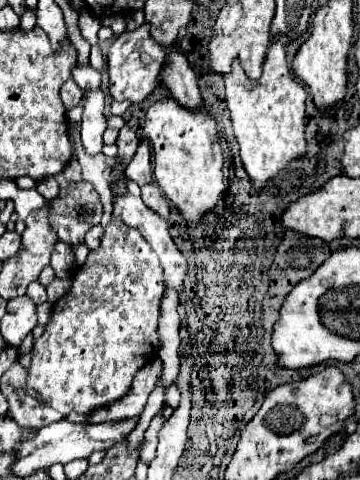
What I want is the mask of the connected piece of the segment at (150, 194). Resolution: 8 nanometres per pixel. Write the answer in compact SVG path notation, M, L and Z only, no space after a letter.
M149 183L149 185L143 185L141 187L141 193L143 193L143 201L147 207L151 207L161 219L167 219L169 217L169 201L163 197L159 185L155 183Z

